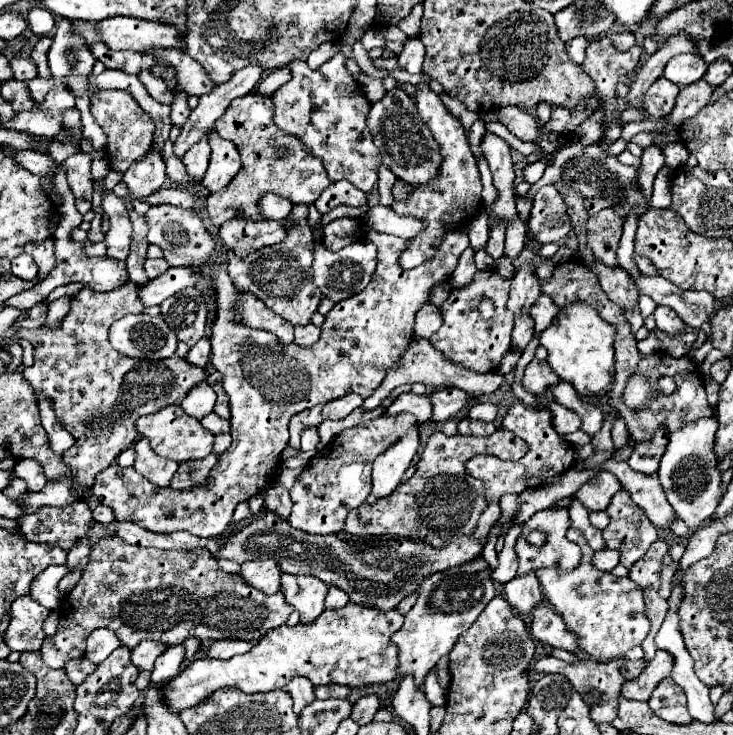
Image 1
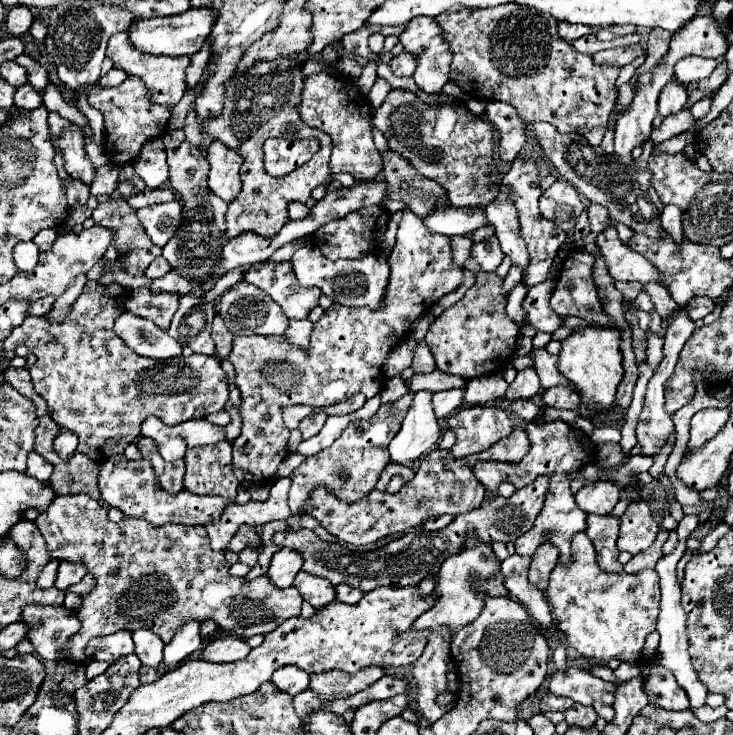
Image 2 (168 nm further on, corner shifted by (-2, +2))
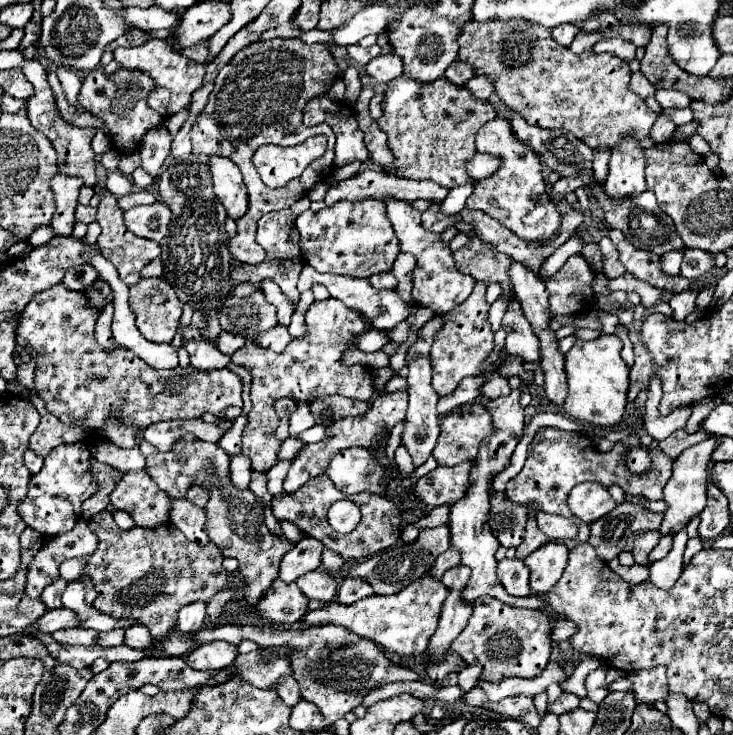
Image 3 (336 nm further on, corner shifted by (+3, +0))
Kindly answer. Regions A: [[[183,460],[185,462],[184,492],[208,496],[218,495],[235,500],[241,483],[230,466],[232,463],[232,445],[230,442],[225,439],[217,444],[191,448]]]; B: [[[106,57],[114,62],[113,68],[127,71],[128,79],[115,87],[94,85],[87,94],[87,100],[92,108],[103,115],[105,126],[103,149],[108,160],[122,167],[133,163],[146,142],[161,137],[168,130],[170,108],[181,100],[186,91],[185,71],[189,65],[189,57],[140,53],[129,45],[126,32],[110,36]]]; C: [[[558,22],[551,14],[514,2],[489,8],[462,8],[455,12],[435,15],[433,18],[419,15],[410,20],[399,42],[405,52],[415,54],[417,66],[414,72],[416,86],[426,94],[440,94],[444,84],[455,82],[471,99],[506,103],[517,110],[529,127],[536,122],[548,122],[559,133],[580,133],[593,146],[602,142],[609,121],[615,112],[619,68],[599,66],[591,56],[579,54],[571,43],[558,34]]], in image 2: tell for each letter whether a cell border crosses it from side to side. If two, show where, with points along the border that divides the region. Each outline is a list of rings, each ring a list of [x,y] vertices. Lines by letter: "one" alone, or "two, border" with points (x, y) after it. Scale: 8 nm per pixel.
A: one
B: two, border (128, 75), (135, 75), (143, 83), (153, 100), (169, 108)
C: two, border (433, 18), (438, 24), (440, 35), (451, 53), (451, 61), (448, 67), (449, 79)

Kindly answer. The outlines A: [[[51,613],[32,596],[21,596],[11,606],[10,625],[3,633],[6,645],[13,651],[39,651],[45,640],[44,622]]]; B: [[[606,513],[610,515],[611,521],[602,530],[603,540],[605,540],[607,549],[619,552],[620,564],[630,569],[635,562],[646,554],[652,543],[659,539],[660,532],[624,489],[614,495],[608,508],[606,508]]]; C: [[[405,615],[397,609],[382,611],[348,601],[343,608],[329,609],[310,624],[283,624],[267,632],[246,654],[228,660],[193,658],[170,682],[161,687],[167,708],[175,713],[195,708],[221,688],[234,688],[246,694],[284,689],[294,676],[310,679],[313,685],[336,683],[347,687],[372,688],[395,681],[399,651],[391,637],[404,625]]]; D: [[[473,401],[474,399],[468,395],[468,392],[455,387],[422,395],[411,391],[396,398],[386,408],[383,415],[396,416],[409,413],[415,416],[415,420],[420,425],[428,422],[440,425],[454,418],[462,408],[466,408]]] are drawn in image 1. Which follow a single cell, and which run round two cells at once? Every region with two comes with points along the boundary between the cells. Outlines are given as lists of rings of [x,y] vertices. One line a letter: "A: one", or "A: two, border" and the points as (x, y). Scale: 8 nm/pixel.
A: one
B: one
C: one
D: two, border (427, 393), (432, 407), (430, 421)

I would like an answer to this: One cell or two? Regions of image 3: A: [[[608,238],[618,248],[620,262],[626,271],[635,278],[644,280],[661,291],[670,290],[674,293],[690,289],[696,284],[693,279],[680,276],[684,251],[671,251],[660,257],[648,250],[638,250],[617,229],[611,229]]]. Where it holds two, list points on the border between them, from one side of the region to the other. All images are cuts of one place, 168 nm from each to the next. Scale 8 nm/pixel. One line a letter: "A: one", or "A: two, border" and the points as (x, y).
A: two, border (660, 257), (659, 265), (665, 273), (679, 275)

